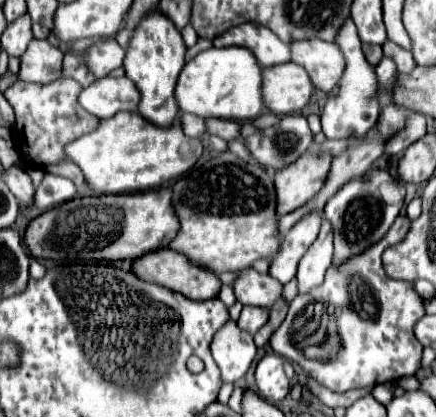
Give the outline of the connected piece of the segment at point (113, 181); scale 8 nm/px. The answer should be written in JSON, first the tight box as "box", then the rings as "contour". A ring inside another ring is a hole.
{"box":[65,113,203,193],"contour":[[[117,113],[103,119],[93,133],[71,141],[65,153],[81,167],[91,193],[135,193],[183,175],[201,157],[203,143],[183,133],[181,119],[171,127],[157,127],[139,113]]]}

